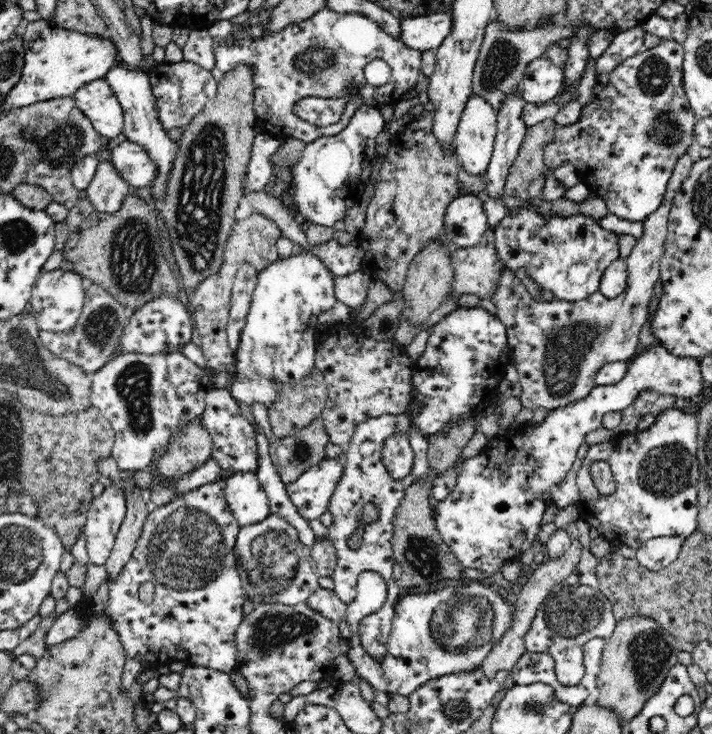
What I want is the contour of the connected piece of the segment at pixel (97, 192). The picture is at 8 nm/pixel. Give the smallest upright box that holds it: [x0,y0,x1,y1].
[85,161,133,213]

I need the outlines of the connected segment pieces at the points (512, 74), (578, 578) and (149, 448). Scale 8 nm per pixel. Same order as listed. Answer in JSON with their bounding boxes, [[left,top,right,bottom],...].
[[471,16,572,112],[526,518,617,686],[91,352,212,470]]

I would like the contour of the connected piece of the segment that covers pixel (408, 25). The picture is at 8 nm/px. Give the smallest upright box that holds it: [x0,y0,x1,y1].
[397,13,452,54]

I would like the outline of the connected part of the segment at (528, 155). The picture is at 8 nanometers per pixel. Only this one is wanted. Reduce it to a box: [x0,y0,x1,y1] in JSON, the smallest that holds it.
[504,119,558,198]

